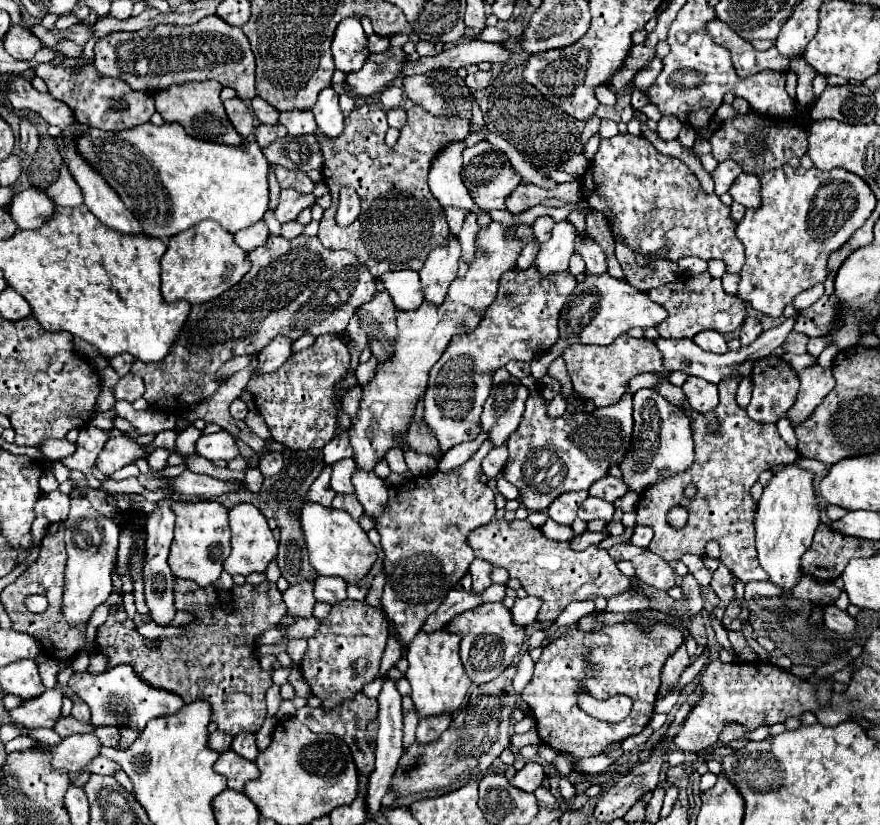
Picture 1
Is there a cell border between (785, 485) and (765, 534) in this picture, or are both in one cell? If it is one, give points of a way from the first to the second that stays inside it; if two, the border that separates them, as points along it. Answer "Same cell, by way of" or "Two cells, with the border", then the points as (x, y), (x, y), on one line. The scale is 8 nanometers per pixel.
Same cell, by way of (776, 519)

